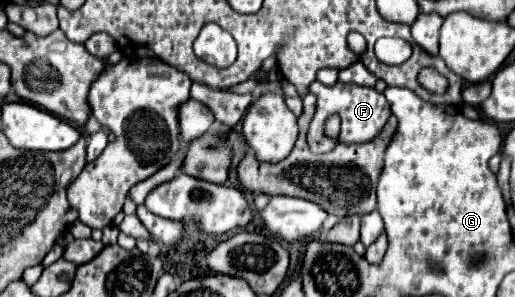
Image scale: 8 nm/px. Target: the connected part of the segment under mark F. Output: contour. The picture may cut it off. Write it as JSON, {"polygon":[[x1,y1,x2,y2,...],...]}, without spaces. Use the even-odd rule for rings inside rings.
{"polygon":[[314,81,310,85,310,93,314,93,318,97,316,113,314,113,314,119,312,119,310,129,308,129,308,147,312,153,328,153,334,149,336,143,372,141,382,131,388,117,392,115,392,111,388,111,388,101,374,87,362,87,356,83,340,83,340,81,332,87,326,87,326,85],[334,113,338,113,342,119,342,131,340,131,338,139,330,139,324,135,324,121]]}

